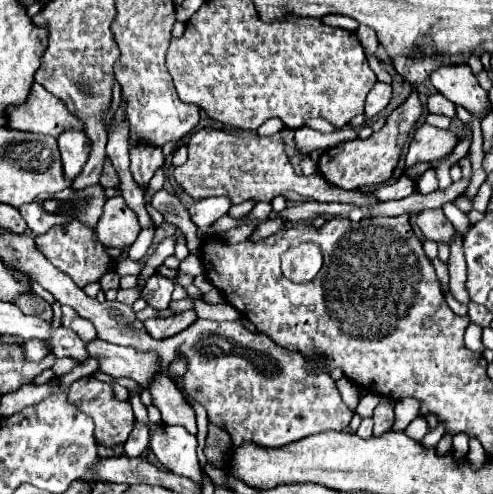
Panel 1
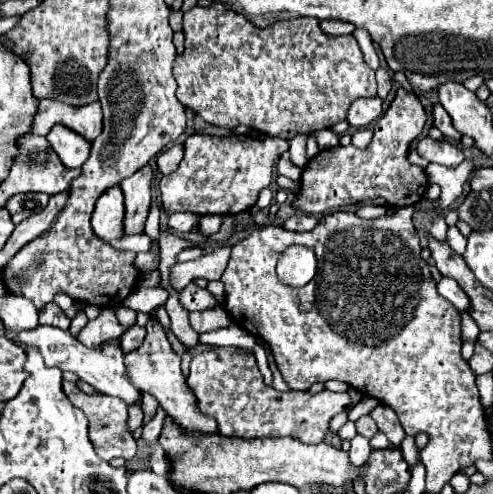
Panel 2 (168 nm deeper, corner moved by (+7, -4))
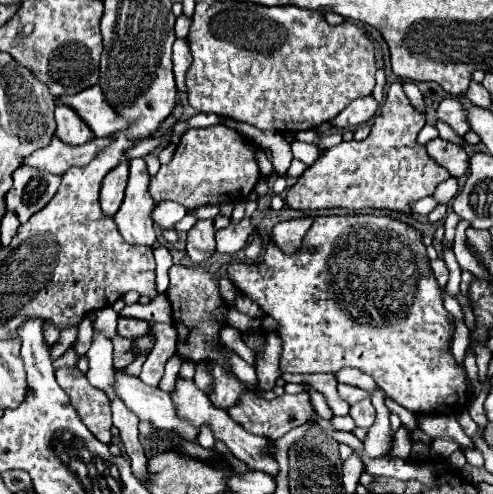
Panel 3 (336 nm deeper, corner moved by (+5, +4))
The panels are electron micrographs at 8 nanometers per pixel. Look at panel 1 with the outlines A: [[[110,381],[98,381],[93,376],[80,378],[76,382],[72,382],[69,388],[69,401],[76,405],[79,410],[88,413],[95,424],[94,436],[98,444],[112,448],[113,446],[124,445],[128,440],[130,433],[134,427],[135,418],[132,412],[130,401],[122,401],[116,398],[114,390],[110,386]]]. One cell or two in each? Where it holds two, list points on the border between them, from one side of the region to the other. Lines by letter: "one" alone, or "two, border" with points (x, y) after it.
A: one

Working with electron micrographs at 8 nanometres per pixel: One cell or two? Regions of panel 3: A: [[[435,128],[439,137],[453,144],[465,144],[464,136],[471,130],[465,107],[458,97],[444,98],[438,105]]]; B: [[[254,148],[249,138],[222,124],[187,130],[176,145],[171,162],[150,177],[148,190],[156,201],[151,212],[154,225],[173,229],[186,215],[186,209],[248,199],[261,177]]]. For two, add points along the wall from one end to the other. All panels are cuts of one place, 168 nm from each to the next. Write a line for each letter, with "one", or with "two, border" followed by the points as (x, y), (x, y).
A: two, border (437, 119), (442, 119), (463, 136)
B: two, border (156, 201), (173, 200), (181, 203), (186, 208)

